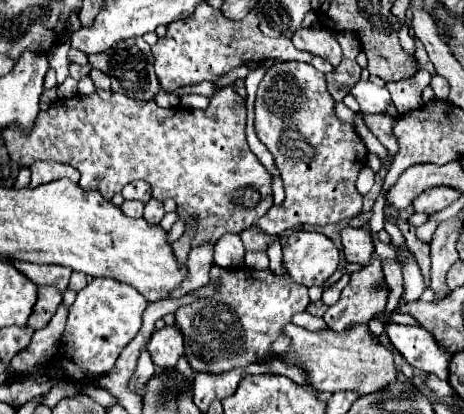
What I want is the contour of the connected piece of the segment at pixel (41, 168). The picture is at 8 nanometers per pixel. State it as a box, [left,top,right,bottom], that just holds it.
[30,161,80,187]

